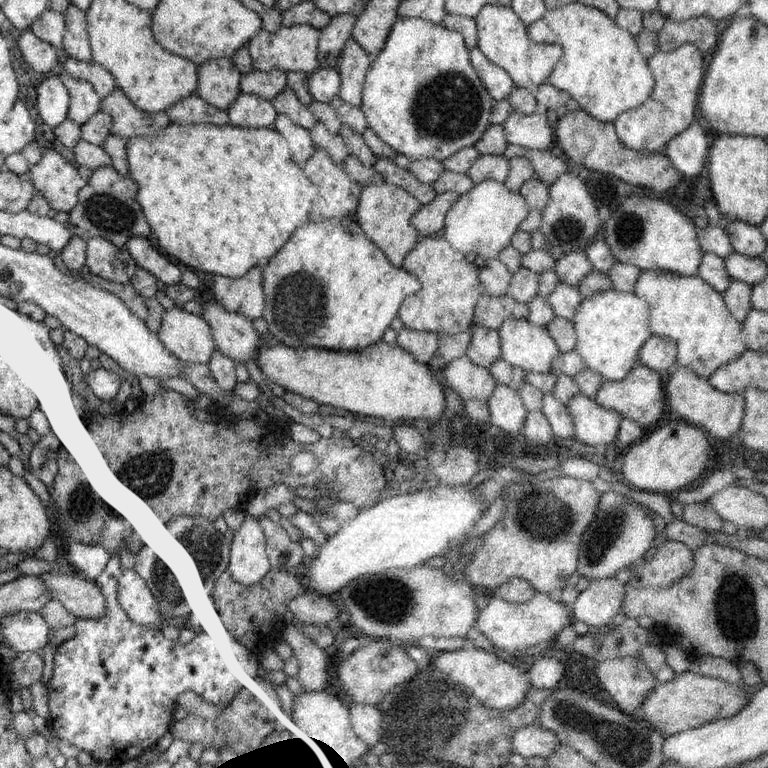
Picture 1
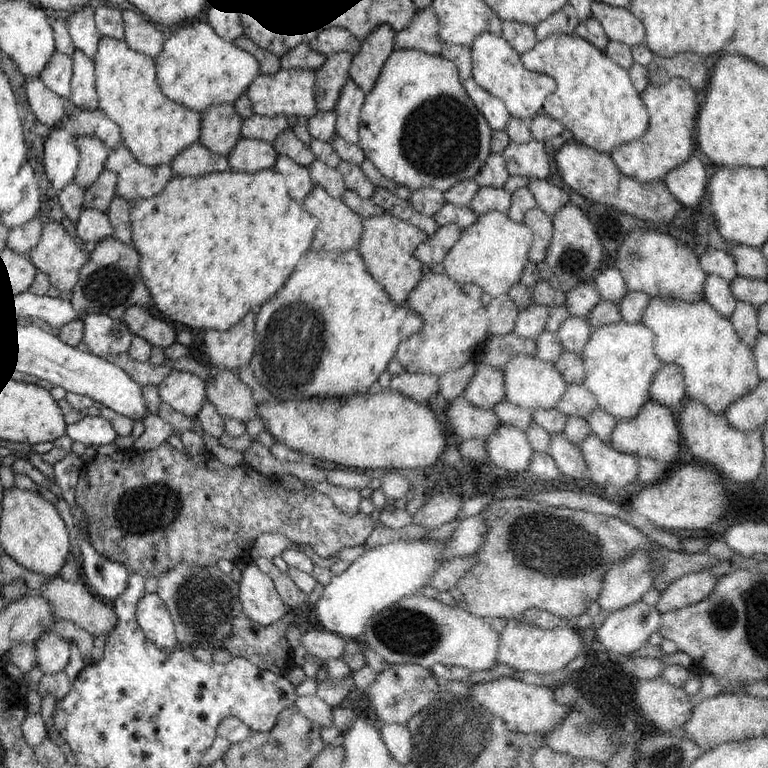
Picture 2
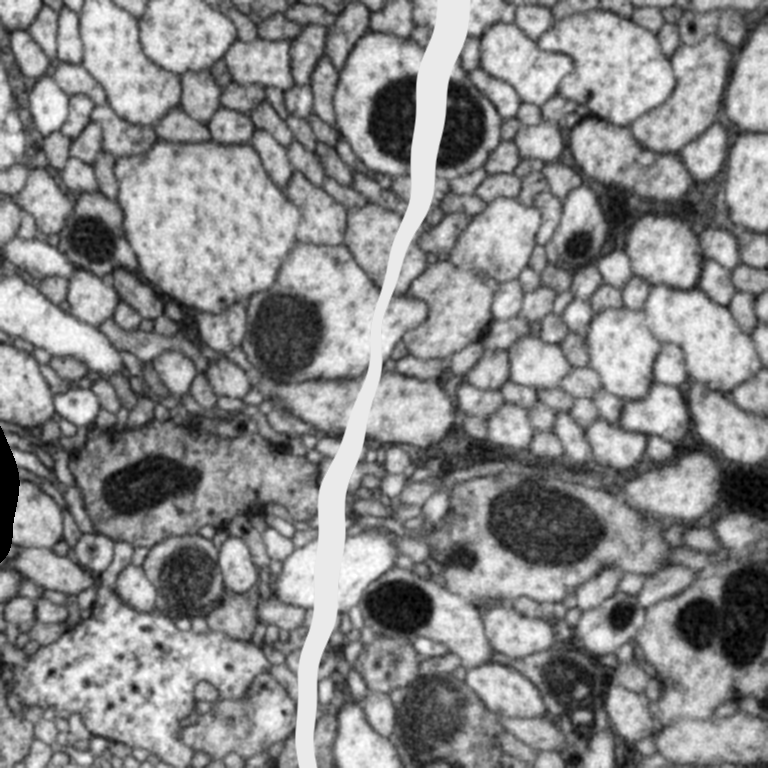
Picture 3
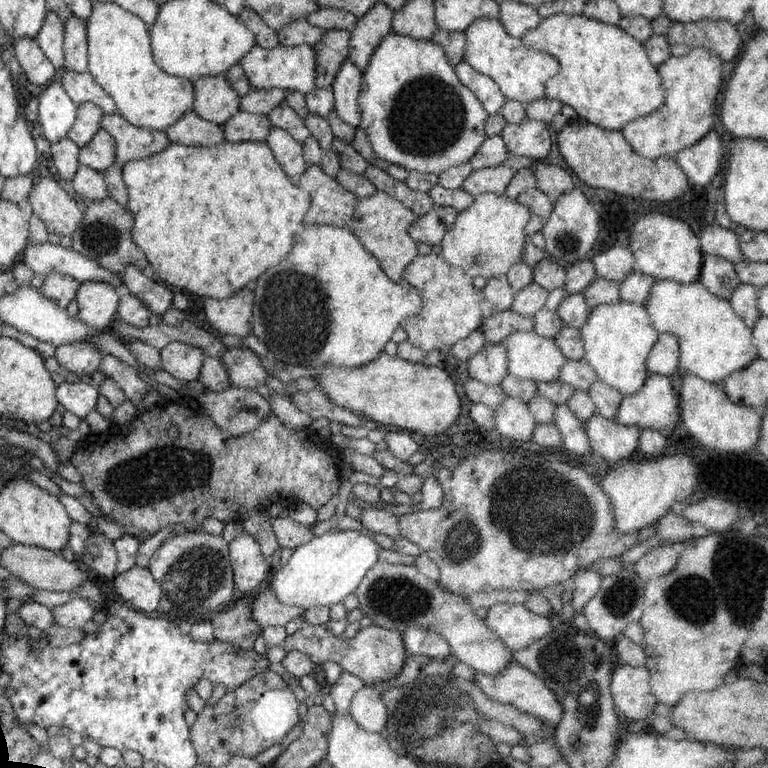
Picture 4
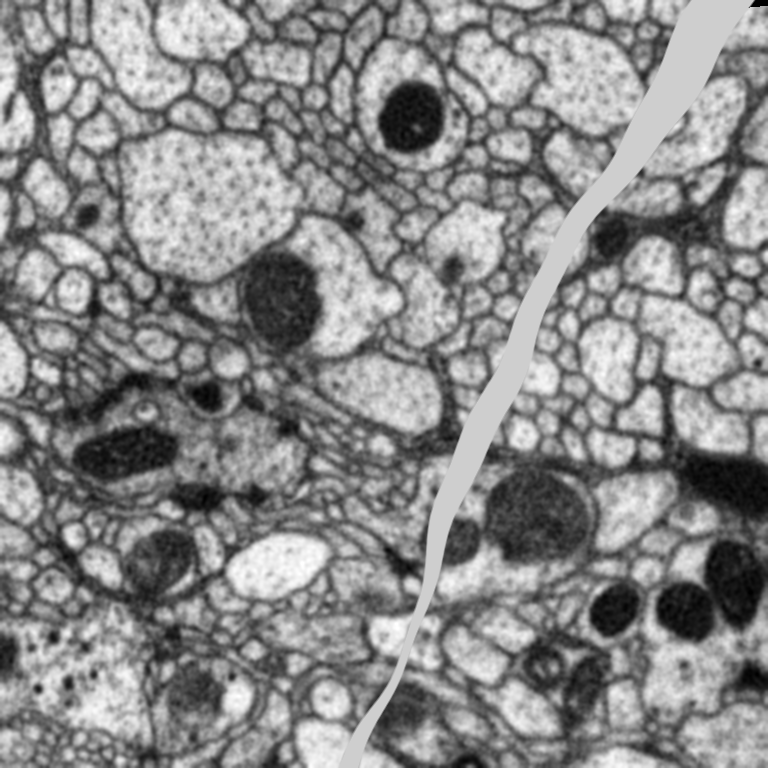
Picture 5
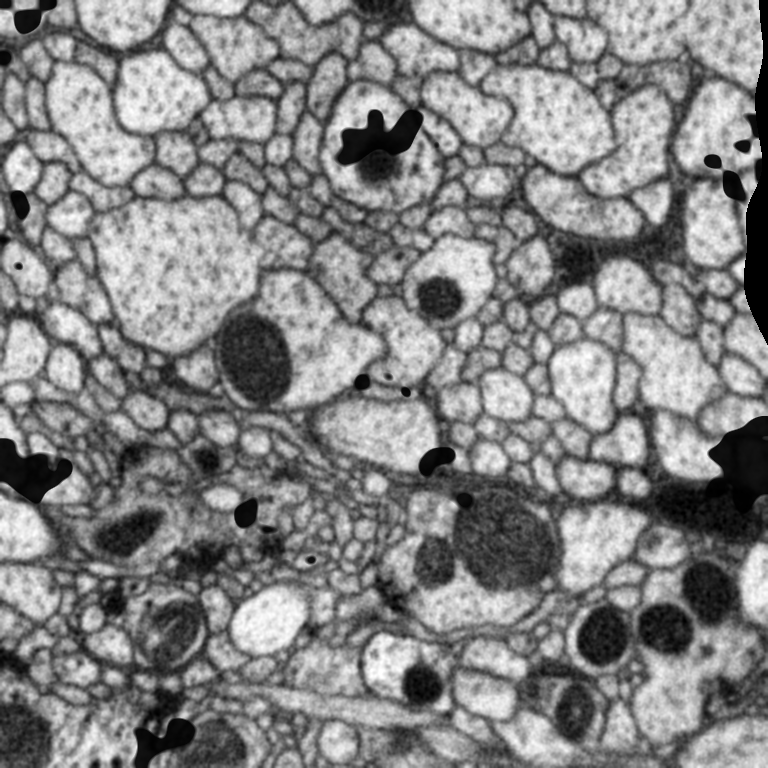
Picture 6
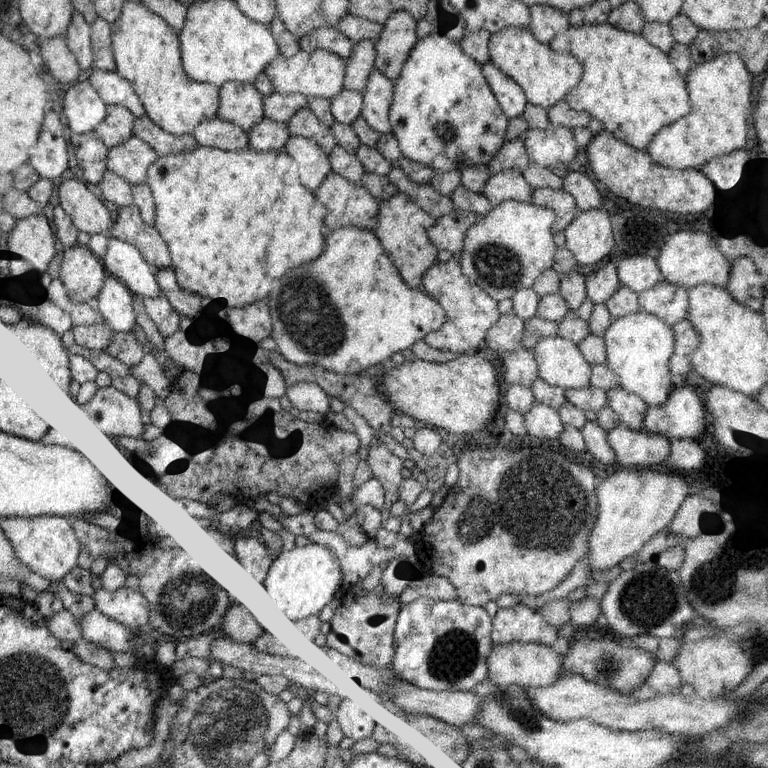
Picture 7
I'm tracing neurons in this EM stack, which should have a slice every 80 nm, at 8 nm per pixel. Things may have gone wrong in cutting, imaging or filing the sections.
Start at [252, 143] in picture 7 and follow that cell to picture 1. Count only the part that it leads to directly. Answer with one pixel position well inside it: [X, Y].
[250, 111]

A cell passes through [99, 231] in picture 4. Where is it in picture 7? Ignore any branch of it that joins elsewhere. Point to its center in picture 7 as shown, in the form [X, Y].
[131, 228]

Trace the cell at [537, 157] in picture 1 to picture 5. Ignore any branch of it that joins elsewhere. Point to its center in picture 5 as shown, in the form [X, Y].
[531, 186]

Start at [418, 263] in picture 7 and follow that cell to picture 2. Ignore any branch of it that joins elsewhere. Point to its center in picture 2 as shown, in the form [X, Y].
[390, 246]

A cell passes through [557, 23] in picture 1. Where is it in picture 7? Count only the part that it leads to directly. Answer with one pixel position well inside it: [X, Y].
[629, 86]

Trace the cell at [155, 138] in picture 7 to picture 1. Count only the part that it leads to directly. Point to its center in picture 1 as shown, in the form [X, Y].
[130, 122]

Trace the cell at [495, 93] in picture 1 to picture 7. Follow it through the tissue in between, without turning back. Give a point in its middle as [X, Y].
[511, 96]

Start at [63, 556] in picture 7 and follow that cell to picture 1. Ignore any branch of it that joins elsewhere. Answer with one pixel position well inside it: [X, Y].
[16, 520]

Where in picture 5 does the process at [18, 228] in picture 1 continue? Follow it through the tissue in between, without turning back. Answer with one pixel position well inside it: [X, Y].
[71, 251]

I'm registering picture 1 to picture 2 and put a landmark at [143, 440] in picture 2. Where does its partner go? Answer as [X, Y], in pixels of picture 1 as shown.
[147, 393]

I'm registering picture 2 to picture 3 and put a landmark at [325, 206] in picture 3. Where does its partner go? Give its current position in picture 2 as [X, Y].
[346, 217]

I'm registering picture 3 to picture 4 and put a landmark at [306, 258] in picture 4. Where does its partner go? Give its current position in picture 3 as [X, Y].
[305, 278]

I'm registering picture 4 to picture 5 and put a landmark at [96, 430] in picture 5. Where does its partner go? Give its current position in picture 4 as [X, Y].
[127, 454]

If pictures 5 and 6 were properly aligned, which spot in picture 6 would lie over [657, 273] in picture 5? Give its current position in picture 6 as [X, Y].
[626, 291]

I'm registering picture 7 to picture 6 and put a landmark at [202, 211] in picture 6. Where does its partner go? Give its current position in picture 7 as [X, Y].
[261, 162]

